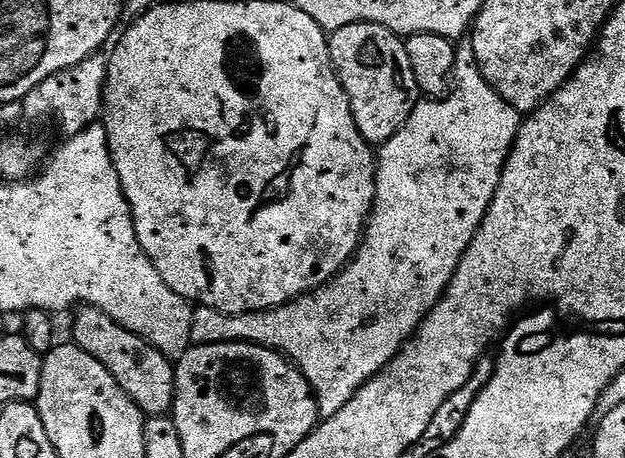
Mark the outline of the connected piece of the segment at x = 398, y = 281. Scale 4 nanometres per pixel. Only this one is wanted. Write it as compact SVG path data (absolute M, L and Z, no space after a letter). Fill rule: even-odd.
M459 43L454 53L454 75L449 95L426 98L415 104L399 132L377 149L374 209L370 211L362 243L350 263L315 292L297 296L278 308L229 316L211 308L195 307L191 345L243 340L275 348L293 360L310 383L318 400L319 417L336 414L336 410L344 407L381 368L387 368L394 361L402 345L418 331L422 319L438 305L438 299L454 277L460 258L468 250L490 209L523 119L523 113L504 102L504 98L500 98L500 94L496 94L494 87L480 74L473 43Z

